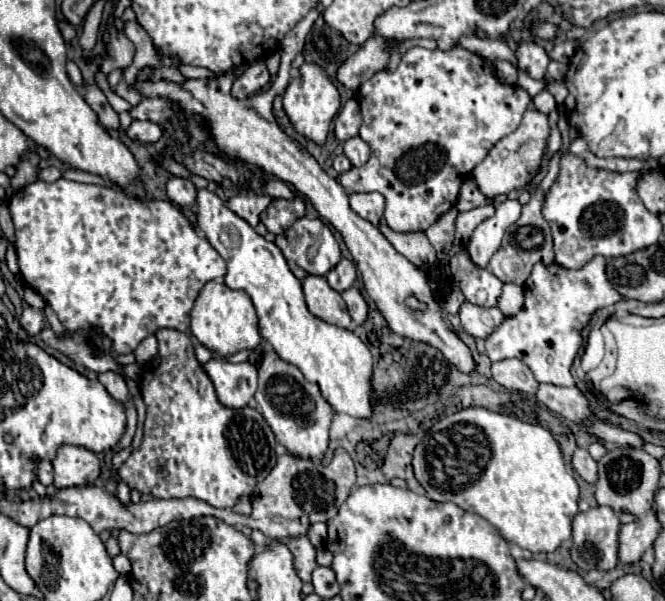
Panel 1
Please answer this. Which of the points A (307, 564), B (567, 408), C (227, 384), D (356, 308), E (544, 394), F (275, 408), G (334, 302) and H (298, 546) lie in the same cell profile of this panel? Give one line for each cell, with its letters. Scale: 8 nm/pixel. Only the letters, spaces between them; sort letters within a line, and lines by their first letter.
A H
B E
C
D
F
G

